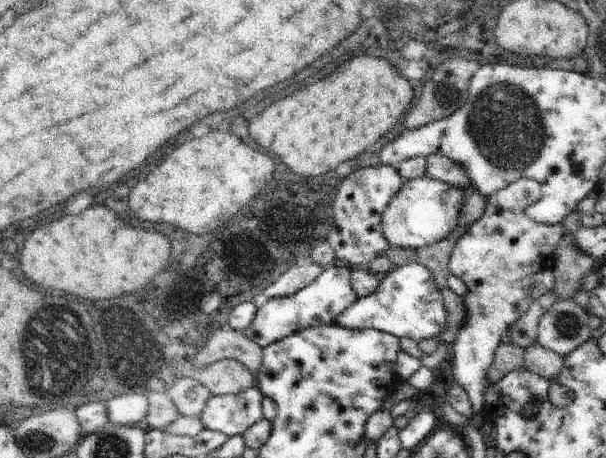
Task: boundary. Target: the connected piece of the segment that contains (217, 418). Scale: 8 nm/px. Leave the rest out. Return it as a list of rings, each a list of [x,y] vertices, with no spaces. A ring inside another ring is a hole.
[[[257,385],[237,395],[213,395],[205,403],[201,423],[209,431],[219,431],[227,437],[239,437],[251,425],[263,419],[261,397],[263,393]]]

